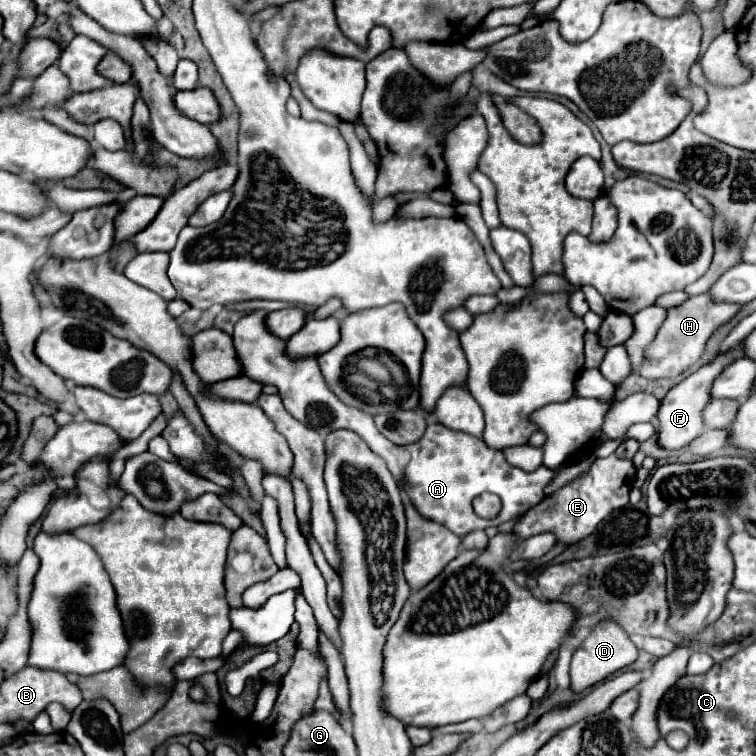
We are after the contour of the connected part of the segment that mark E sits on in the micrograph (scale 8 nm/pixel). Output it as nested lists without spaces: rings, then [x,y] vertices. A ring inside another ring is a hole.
[[[615,453],[605,459],[595,459],[589,473],[575,479],[573,483],[559,489],[555,495],[545,497],[539,505],[529,509],[519,523],[515,525],[513,533],[519,539],[527,539],[537,533],[555,533],[561,543],[577,543],[579,539],[589,537],[597,525],[615,509],[621,509],[629,503],[629,491],[635,481],[635,465],[629,459],[619,459]]]

